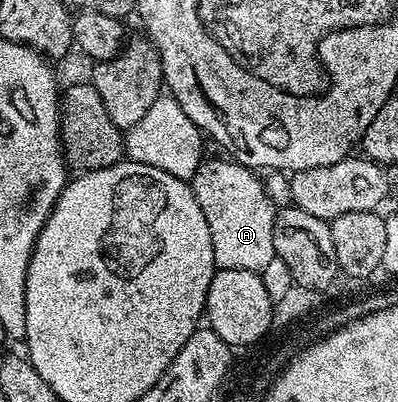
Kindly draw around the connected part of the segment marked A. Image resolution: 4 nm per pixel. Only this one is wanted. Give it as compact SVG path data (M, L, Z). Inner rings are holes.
M232 158L221 159L225 160L202 159L199 170L195 170L191 181L193 193L199 202L199 210L203 210L203 218L207 218L207 227L211 230L211 246L215 250L215 262L217 263L217 268L226 268L227 270L251 270L259 274L263 270L263 266L267 266L267 262L271 262L275 259L275 218L277 217L279 208L278 205L273 205L273 200L269 197L269 192L265 189L264 182L257 177L260 175L258 175L254 169L238 164L237 161Z

